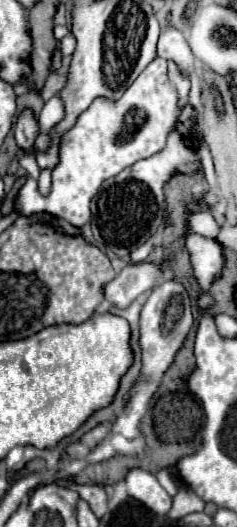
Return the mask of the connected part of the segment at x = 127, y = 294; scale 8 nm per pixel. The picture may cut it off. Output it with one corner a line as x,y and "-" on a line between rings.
130,263
104,287
104,299
118,309
126,309
136,297
146,293
156,281
168,275
168,271
162,271
162,265

